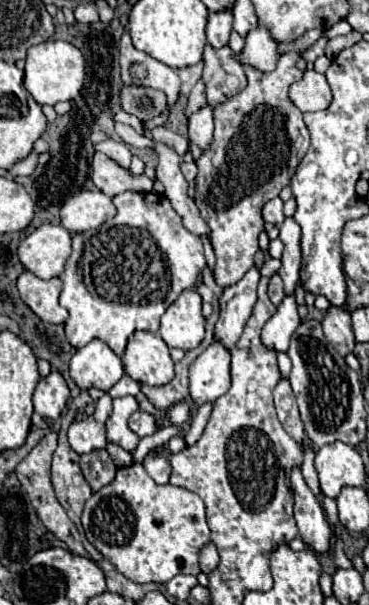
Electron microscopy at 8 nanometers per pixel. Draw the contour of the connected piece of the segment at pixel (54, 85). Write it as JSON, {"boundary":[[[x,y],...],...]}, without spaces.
{"boundary":[[[47,40],[43,44],[37,44],[29,48],[27,60],[25,60],[25,88],[35,98],[39,106],[55,106],[57,102],[73,100],[85,80],[85,60],[81,58],[81,52],[63,40]]]}

